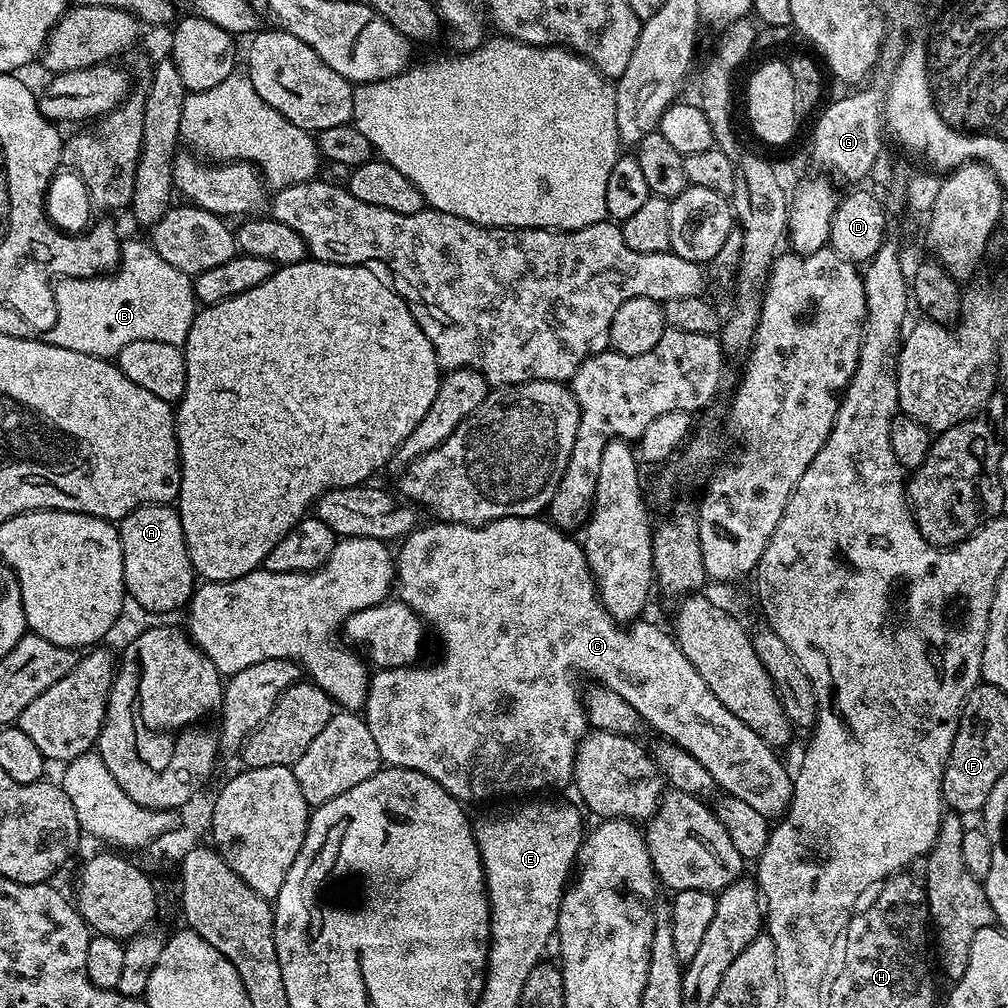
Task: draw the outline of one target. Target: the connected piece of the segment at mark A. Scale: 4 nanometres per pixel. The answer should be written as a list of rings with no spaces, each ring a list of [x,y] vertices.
[[[144,504],[141,508],[135,508],[130,515],[119,521],[120,541],[122,542],[122,566],[124,567],[124,591],[140,608],[145,608],[148,612],[172,612],[175,608],[183,609],[188,601],[192,599],[194,591],[194,569],[190,562],[190,554],[186,550],[186,538],[182,534],[182,522],[179,511],[175,507],[166,504]]]

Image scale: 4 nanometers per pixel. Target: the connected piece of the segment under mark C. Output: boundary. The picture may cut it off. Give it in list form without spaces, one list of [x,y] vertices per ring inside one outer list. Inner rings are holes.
[[[507,516],[501,520],[495,520],[489,524],[445,524],[443,522],[431,522],[423,528],[423,526],[417,527],[415,530],[408,533],[399,541],[398,547],[400,547],[400,553],[397,551],[394,556],[394,563],[396,565],[396,575],[394,577],[394,588],[398,593],[398,599],[403,604],[409,604],[418,615],[423,619],[425,625],[429,629],[432,628],[440,635],[440,644],[444,647],[444,653],[440,656],[440,661],[437,664],[424,664],[419,666],[409,666],[407,668],[381,668],[371,673],[368,681],[368,697],[364,699],[364,706],[362,709],[362,715],[364,721],[370,726],[370,734],[374,738],[374,743],[378,746],[378,754],[381,761],[385,765],[393,768],[409,768],[410,770],[418,770],[422,774],[426,774],[430,778],[434,778],[434,782],[438,782],[438,786],[442,786],[449,792],[449,794],[458,801],[467,802],[467,800],[488,800],[491,796],[516,796],[512,798],[520,798],[523,792],[532,792],[528,794],[544,794],[547,788],[564,788],[573,783],[572,771],[576,765],[576,747],[580,745],[580,741],[584,739],[586,735],[586,729],[589,727],[588,717],[584,715],[584,705],[582,703],[582,692],[578,687],[576,689],[576,675],[579,672],[585,672],[586,675],[592,676],[591,678],[595,683],[604,684],[610,690],[614,690],[614,694],[622,694],[622,698],[626,698],[626,702],[630,702],[630,706],[634,706],[634,710],[638,710],[638,714],[644,721],[645,725],[657,728],[659,735],[663,739],[671,740],[676,743],[677,746],[684,748],[694,758],[698,760],[710,772],[711,778],[715,787],[719,789],[721,793],[728,796],[736,796],[742,802],[746,802],[746,806],[754,806],[754,810],[758,810],[758,814],[769,818],[779,817],[781,814],[787,812],[789,804],[792,802],[792,781],[793,777],[790,772],[784,769],[784,764],[775,756],[773,745],[765,742],[764,739],[759,736],[754,730],[750,730],[750,726],[746,726],[740,721],[734,714],[730,714],[730,710],[726,710],[726,706],[722,706],[722,702],[718,702],[718,698],[714,698],[714,690],[710,690],[710,686],[706,686],[706,682],[702,682],[702,674],[698,674],[698,670],[694,670],[694,666],[690,666],[690,662],[682,654],[682,650],[676,645],[675,639],[671,635],[668,636],[659,628],[656,624],[640,624],[641,622],[632,622],[627,626],[621,626],[617,621],[613,620],[612,616],[607,612],[603,606],[603,602],[600,601],[600,595],[596,589],[595,578],[592,576],[591,568],[587,562],[587,556],[584,553],[584,545],[579,539],[571,540],[571,535],[565,534],[561,529],[557,528],[555,524],[549,522],[547,519],[540,516]]]

